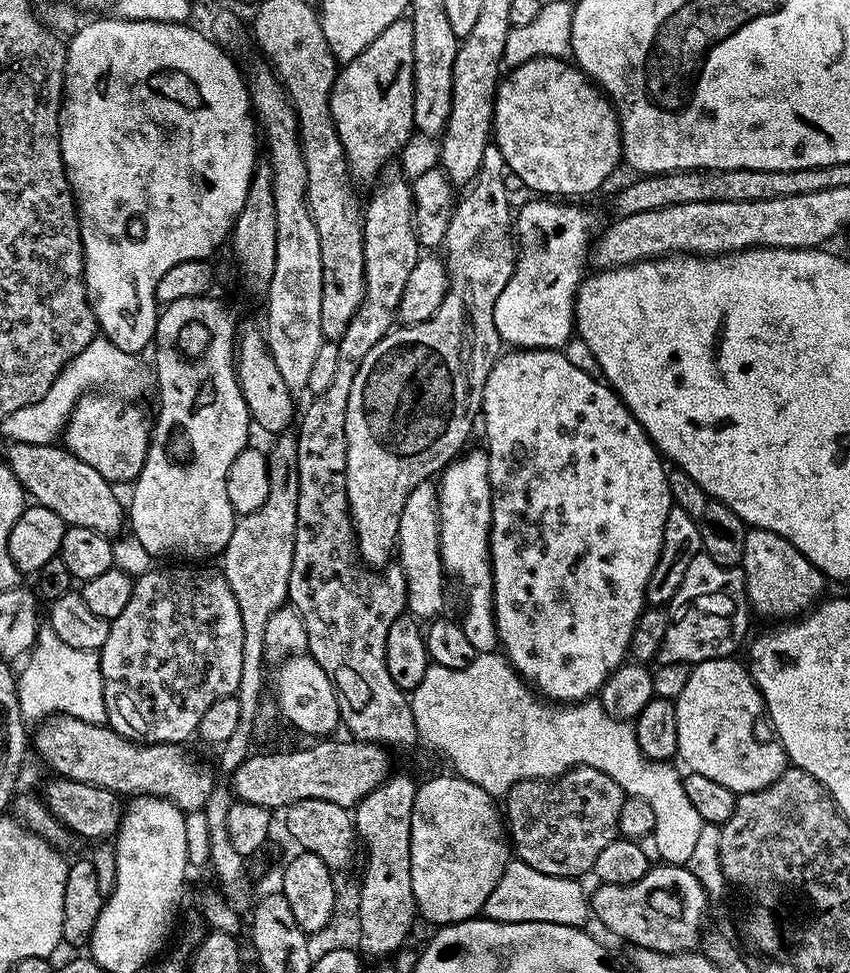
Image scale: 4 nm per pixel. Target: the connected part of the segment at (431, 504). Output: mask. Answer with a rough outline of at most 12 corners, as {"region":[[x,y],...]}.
{"region":[[431,479],[402,506],[395,555],[407,611],[445,611],[440,497]]}

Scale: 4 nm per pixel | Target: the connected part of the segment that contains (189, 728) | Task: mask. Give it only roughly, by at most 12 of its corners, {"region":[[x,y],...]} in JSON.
{"region":[[223,571],[135,577],[100,649],[107,727],[183,745],[242,682]]}

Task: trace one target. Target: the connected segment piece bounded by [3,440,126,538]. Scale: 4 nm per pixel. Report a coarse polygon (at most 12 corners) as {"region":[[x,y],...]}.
{"region":[[14,440],[3,459],[65,525],[121,535],[112,481],[56,442]]}

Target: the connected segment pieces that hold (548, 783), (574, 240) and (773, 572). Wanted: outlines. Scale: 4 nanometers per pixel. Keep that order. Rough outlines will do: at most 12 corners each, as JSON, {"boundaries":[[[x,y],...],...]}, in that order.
{"boundaries":[[[578,764],[503,797],[515,855],[583,877],[620,831],[626,793]],[[583,203],[514,216],[516,269],[494,326],[513,349],[560,350],[601,224]],[[746,532],[748,603],[795,617],[826,577],[789,540]]]}

